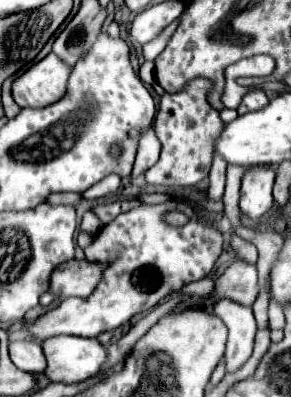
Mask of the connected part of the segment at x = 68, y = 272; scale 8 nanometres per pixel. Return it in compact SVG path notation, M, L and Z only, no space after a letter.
M71 259L61 263L53 271L53 283L51 291L55 297L89 297L93 289L97 289L97 283L101 281L101 275L105 271L105 265L101 263L89 263Z

